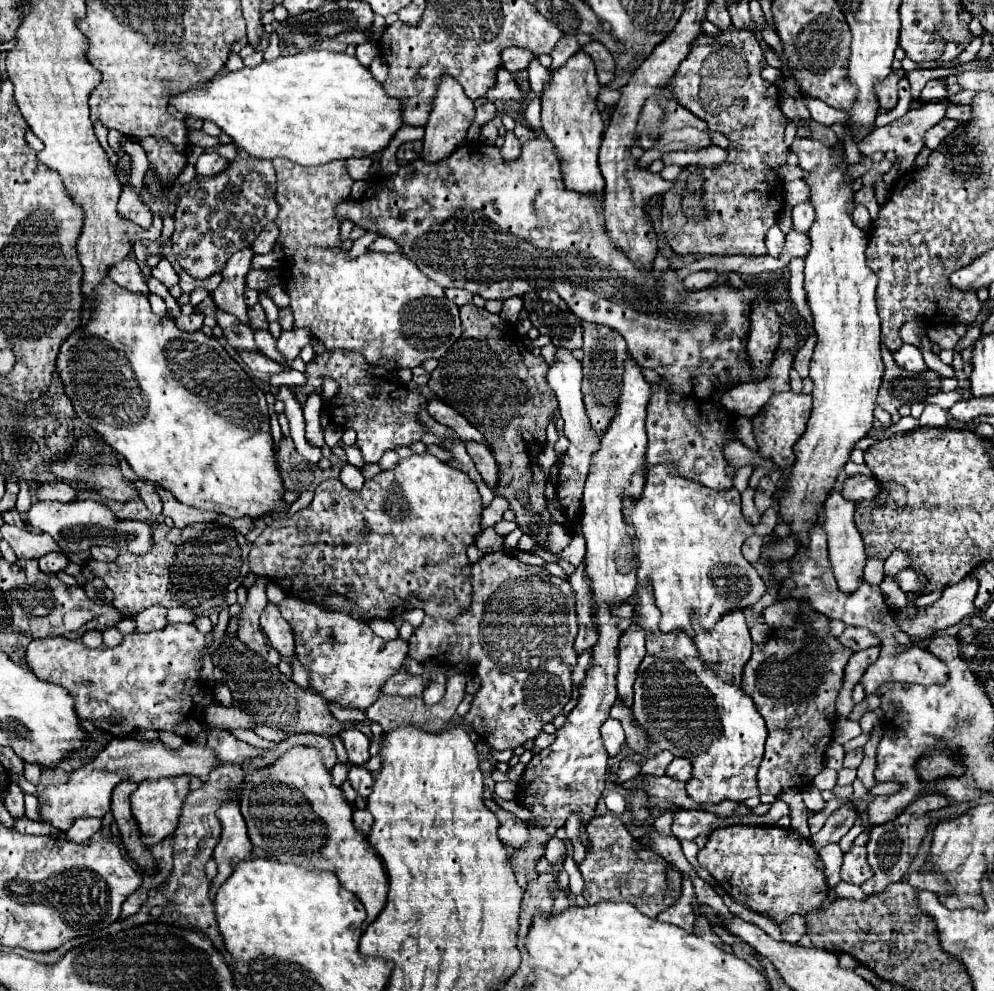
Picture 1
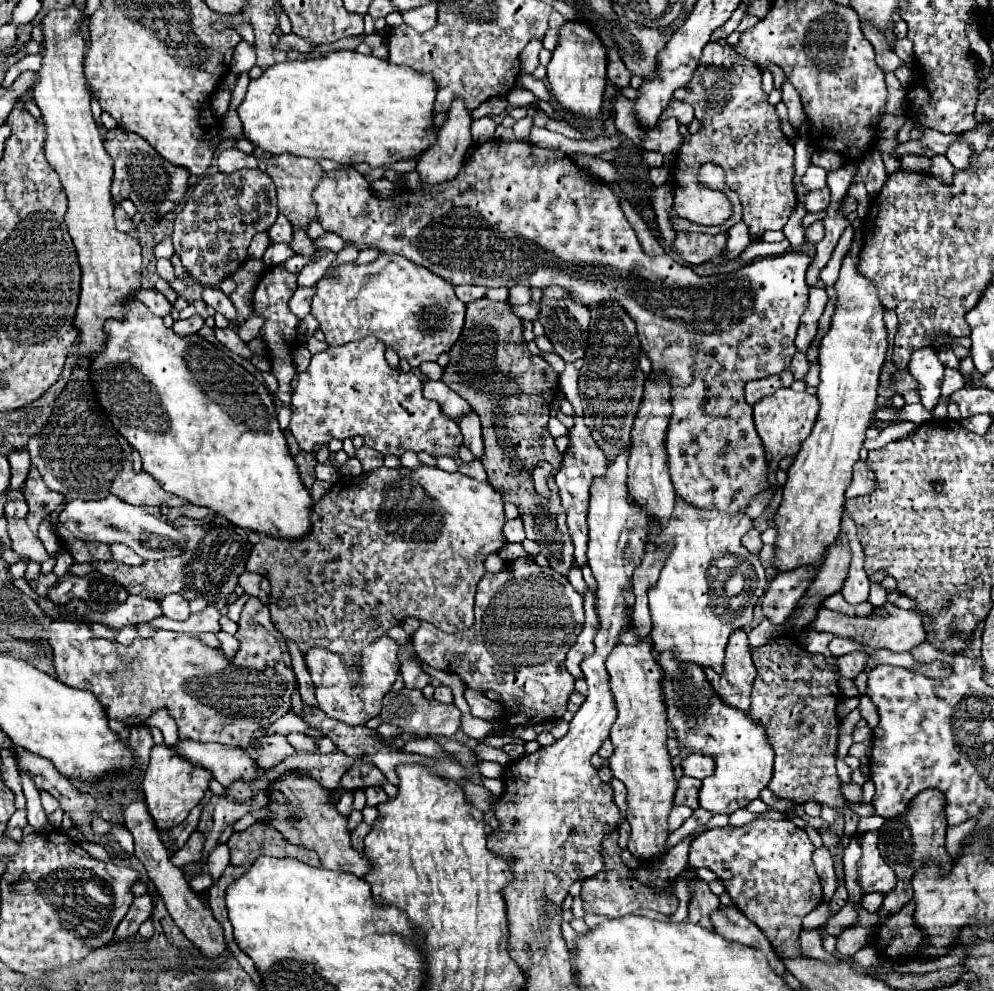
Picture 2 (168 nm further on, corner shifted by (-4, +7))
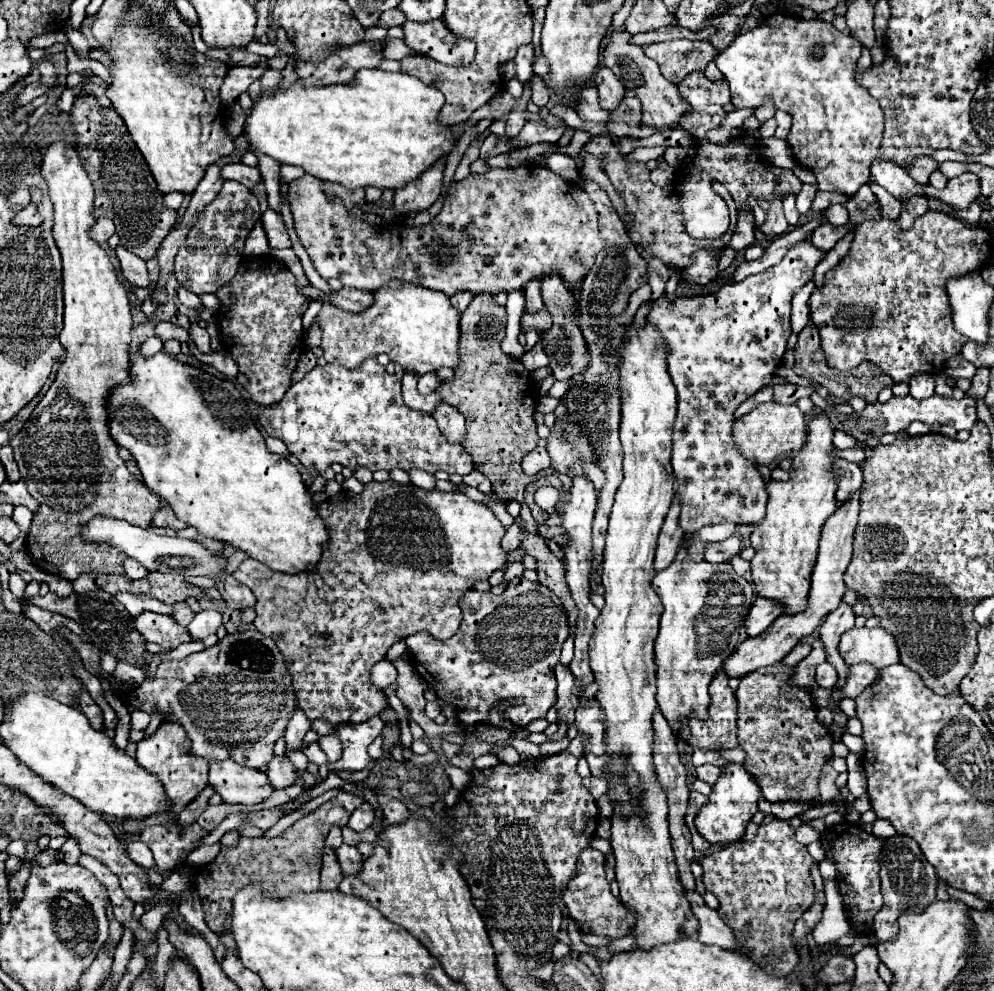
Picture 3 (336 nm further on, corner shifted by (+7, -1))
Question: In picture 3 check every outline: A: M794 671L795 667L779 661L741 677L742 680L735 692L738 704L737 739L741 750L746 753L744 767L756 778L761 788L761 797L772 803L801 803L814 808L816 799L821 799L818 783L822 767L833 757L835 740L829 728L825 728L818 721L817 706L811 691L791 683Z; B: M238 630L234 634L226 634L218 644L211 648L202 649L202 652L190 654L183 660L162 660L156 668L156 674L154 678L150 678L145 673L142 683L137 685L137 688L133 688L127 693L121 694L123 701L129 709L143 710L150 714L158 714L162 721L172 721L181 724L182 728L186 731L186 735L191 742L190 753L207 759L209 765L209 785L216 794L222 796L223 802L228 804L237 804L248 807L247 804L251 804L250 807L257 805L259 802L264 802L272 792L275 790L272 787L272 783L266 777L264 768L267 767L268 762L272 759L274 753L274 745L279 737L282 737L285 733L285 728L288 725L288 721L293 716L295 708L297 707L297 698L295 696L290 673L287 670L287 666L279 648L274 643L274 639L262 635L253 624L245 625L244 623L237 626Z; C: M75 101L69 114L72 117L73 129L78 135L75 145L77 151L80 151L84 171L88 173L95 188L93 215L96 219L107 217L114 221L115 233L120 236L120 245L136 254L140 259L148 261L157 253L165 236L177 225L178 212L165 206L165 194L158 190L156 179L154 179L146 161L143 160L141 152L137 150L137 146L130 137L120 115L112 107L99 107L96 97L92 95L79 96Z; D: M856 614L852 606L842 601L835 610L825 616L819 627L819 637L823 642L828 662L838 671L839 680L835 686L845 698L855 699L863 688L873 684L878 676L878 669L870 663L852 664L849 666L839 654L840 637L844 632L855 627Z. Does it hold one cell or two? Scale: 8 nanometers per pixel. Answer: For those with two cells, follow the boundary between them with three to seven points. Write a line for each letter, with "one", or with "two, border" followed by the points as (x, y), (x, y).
A: one
B: two, border (207, 759), (228, 758), (241, 765), (263, 769)
C: one
D: two, border (848, 665), (844, 681), (837, 688)

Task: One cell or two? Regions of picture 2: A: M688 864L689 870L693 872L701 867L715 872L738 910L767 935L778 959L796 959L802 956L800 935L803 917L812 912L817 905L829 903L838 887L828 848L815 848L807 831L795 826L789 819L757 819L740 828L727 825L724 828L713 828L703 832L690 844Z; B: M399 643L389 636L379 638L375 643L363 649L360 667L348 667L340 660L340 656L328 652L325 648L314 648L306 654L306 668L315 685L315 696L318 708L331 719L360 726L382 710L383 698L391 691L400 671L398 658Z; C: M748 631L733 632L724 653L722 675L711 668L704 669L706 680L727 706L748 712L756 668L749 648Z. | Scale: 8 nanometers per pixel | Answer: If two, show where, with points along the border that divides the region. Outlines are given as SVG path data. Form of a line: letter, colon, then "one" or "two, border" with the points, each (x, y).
A: two, border (816, 848), (811, 858), (821, 887), (822, 902)
B: one
C: one

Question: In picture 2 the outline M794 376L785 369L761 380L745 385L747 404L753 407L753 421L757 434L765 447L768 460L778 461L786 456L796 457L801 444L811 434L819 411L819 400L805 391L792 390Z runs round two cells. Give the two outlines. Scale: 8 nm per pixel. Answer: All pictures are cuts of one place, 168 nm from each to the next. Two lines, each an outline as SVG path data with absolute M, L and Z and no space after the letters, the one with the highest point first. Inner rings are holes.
M785 369L779 374L774 374L761 380L752 380L745 385L745 398L747 404L753 407L763 397L770 396L780 388L788 388L793 384L794 376L791 370Z
M780 388L753 405L753 421L765 447L768 460L778 461L786 456L796 457L801 444L811 434L819 411L819 400L805 391Z

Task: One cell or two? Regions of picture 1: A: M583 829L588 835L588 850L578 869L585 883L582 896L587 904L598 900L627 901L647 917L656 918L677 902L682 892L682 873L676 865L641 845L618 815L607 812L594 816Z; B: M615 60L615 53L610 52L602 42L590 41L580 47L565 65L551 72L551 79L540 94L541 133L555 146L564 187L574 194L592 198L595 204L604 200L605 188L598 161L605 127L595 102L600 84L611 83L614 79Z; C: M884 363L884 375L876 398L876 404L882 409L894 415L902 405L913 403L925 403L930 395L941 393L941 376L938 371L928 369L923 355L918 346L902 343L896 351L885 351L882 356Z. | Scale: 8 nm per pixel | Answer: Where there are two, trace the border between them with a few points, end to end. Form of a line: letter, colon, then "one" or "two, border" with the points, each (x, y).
A: one
B: two, border (580, 50), (592, 61), (599, 84)
C: two, border (892, 352), (891, 357), (900, 366), (908, 370), (917, 371), (927, 368)

